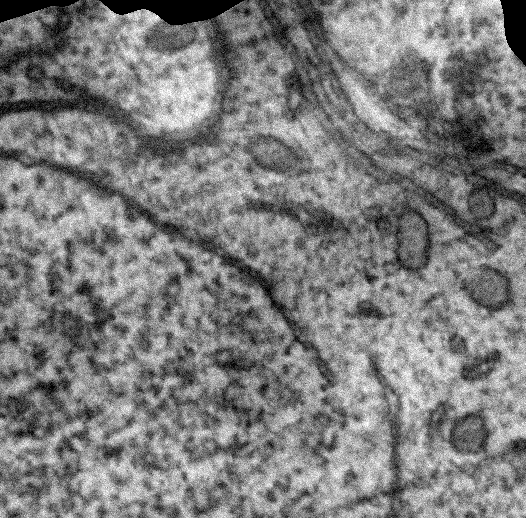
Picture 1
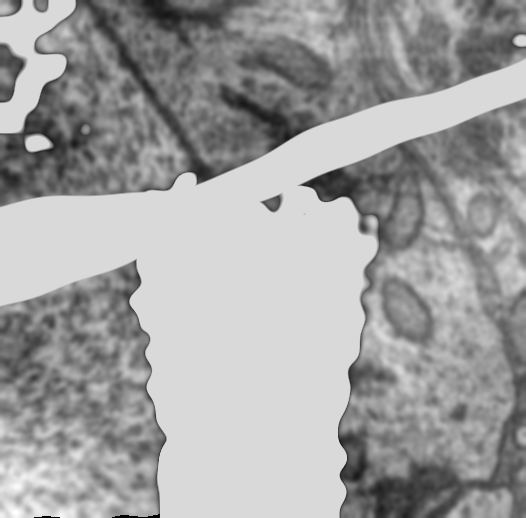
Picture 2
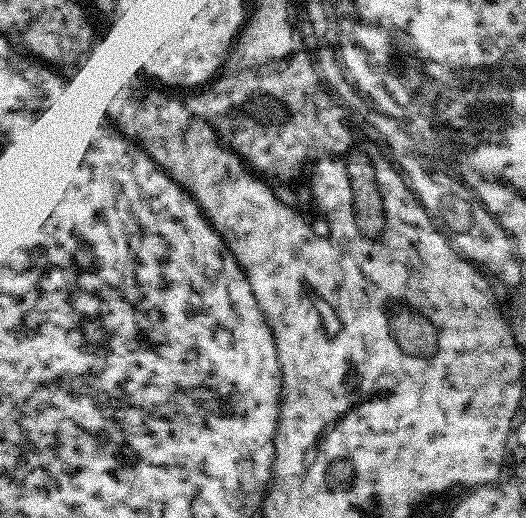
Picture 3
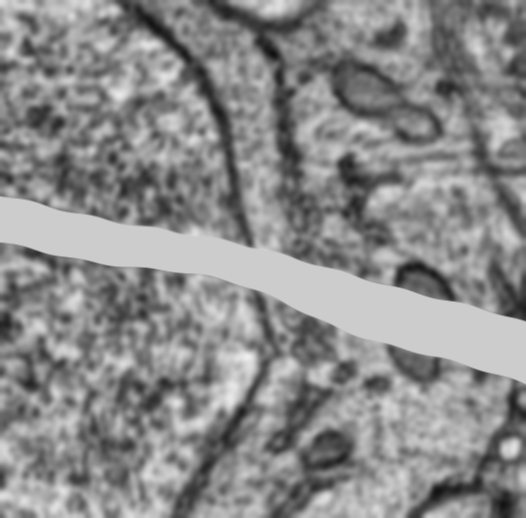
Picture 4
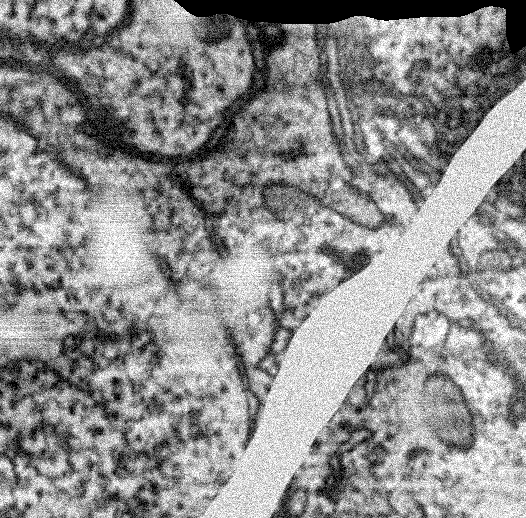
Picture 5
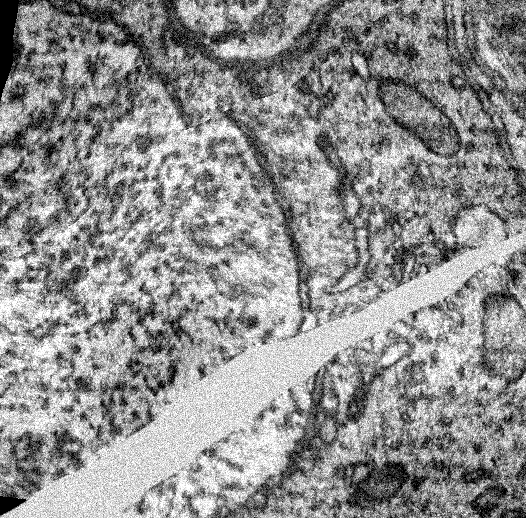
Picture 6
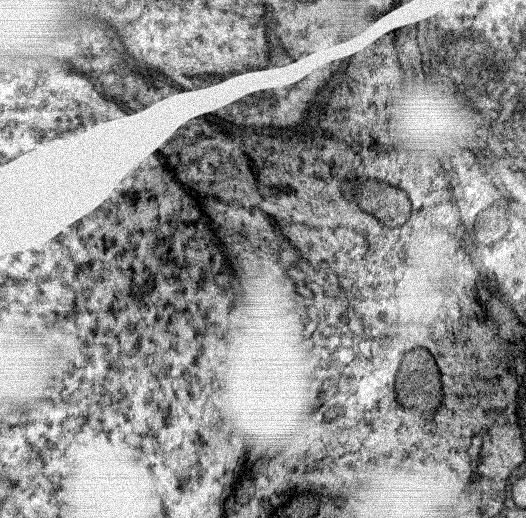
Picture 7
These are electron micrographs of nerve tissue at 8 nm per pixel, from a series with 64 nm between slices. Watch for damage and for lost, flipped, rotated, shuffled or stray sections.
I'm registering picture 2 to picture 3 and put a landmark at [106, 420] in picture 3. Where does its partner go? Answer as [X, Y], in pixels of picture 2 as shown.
[113, 401]

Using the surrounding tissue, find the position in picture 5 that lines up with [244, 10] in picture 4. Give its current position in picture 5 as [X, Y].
[150, 146]

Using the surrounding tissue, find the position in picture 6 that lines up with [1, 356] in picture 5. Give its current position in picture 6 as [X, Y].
[83, 232]

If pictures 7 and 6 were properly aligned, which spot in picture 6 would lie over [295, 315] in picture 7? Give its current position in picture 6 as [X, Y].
[337, 251]

